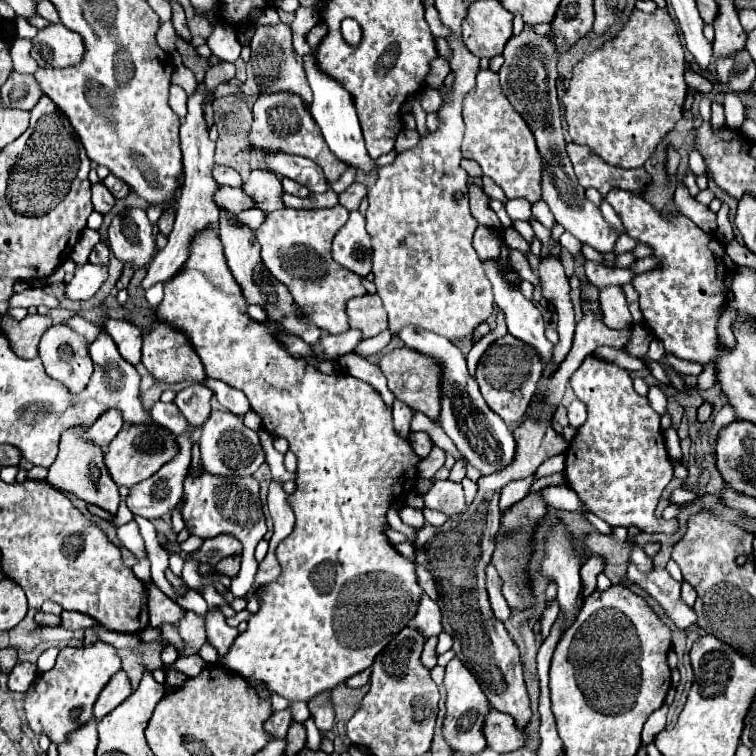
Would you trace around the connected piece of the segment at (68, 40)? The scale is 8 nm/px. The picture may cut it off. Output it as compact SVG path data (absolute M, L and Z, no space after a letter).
M52 23L32 39L30 55L40 67L68 67L80 63L84 43L78 33L66 29L62 23Z

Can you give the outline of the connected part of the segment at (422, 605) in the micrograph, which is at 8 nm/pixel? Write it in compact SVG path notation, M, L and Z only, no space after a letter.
M420 595L420 603L418 603L418 611L414 615L414 619L410 621L410 627L420 629L420 633L424 633L424 639L432 637L432 635L440 635L442 633L442 613L440 607L436 605L436 601L432 601L428 595Z

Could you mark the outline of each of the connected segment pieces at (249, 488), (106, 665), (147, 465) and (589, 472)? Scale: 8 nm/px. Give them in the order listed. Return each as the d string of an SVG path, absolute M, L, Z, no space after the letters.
M212 473L186 475L184 479L184 499L180 501L180 513L184 523L190 529L190 535L198 535L202 539L210 539L222 533L234 535L242 545L242 569L238 577L232 579L230 593L234 597L246 597L254 583L254 575L258 571L258 563L254 559L254 549L258 541L266 533L262 503L260 503L260 487L254 477L216 477Z
M104 641L88 643L82 649L62 649L54 669L38 673L38 679L34 679L34 683L26 691L24 711L28 727L36 735L44 733L56 745L64 743L68 739L68 733L80 729L80 725L86 725L92 719L94 701L98 699L110 677L120 669L122 663L116 655L116 649Z
M124 425L124 429L114 437L104 453L104 463L110 477L120 487L132 487L156 473L164 463L168 463L178 453L176 437L160 425Z
M588 355L578 371L570 377L570 385L580 401L588 407L588 419L578 429L576 437L566 449L566 483L574 489L582 501L582 509L598 515L612 527L638 527L644 533L666 533L674 535L678 531L678 519L658 519L654 515L658 499L664 487L670 483L674 469L666 455L664 433L660 429L660 415L650 407L646 397L640 397L634 387L630 373L612 363L600 363L596 357Z

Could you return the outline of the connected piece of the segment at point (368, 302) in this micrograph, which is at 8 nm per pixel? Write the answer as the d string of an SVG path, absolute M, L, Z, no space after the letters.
M366 293L364 297L350 299L346 305L346 313L350 329L358 329L364 339L388 329L388 319L376 293Z

